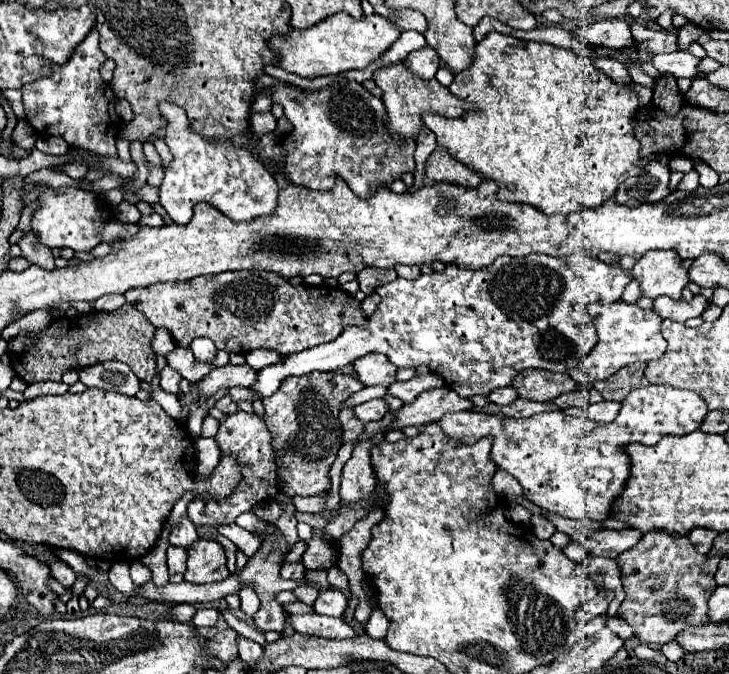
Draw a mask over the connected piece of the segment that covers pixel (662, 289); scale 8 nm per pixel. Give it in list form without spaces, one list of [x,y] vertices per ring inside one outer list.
[[[671,250],[647,252],[633,266],[633,276],[641,284],[643,294],[649,298],[669,296],[677,300],[681,298],[681,290],[689,284],[683,260]]]

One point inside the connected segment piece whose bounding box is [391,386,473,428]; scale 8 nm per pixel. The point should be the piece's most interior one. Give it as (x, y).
(431, 405)

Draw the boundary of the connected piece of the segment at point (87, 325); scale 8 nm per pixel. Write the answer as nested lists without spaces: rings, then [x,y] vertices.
[[[123,304],[113,312],[89,312],[77,314],[75,318],[53,318],[51,324],[41,332],[19,332],[9,340],[9,360],[11,368],[27,384],[53,380],[59,382],[67,370],[87,368],[105,360],[119,360],[131,366],[139,380],[151,382],[157,374],[155,352],[151,340],[155,336],[155,326],[131,304]]]

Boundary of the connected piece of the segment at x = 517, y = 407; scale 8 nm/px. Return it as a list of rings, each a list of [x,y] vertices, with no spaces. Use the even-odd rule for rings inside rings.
[[[517,398],[513,404],[509,406],[497,406],[497,404],[489,404],[487,408],[481,408],[483,412],[503,412],[503,416],[513,416],[513,418],[529,418],[533,414],[539,414],[539,412],[551,412],[551,410],[559,410],[555,408],[553,402],[531,402],[531,400],[525,400],[525,398]]]

